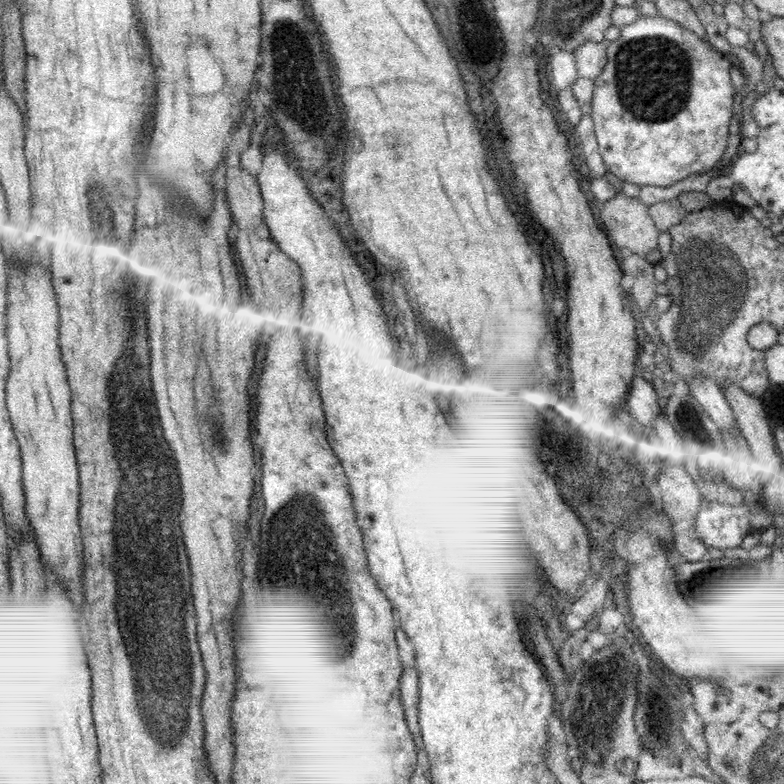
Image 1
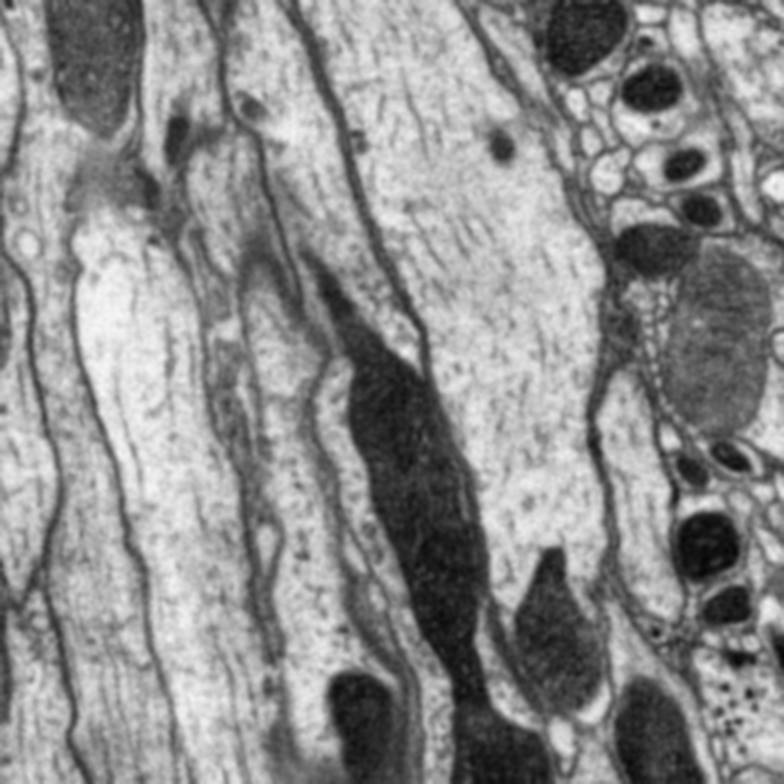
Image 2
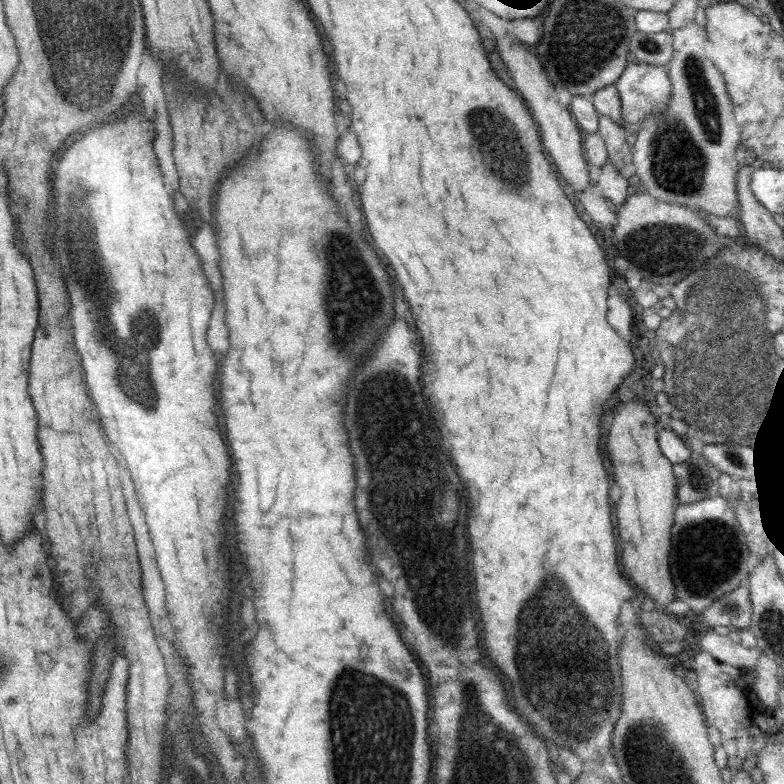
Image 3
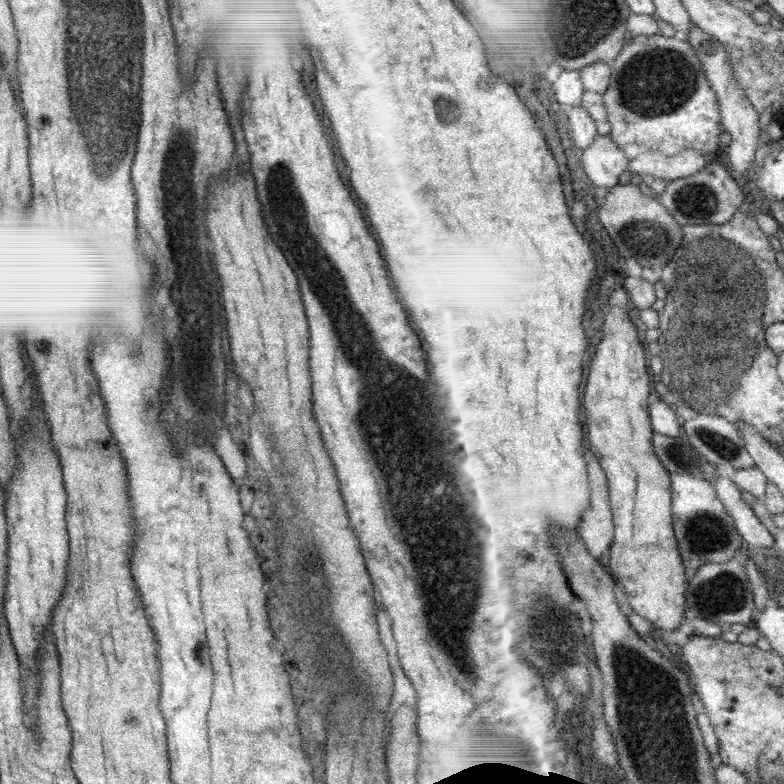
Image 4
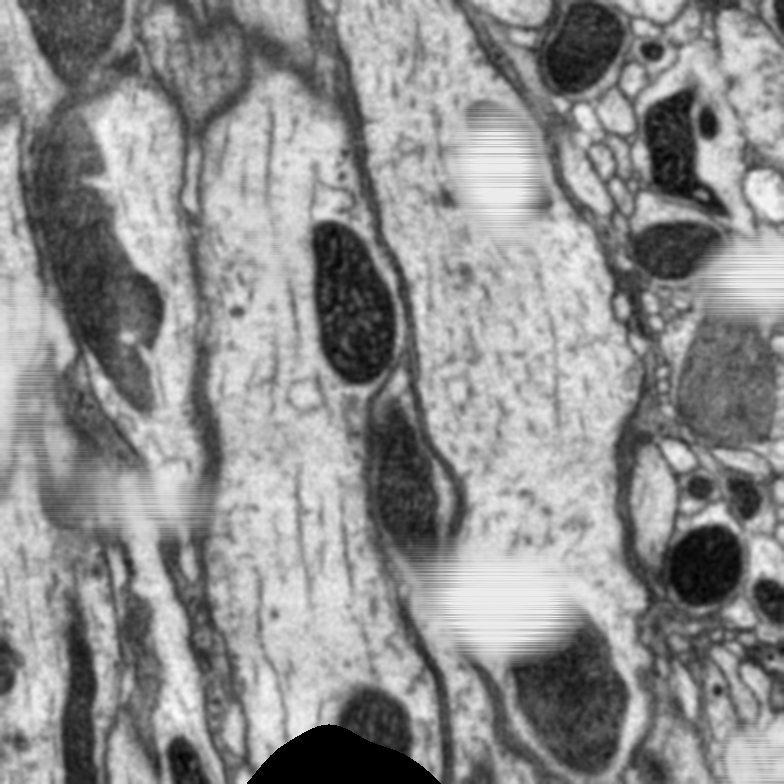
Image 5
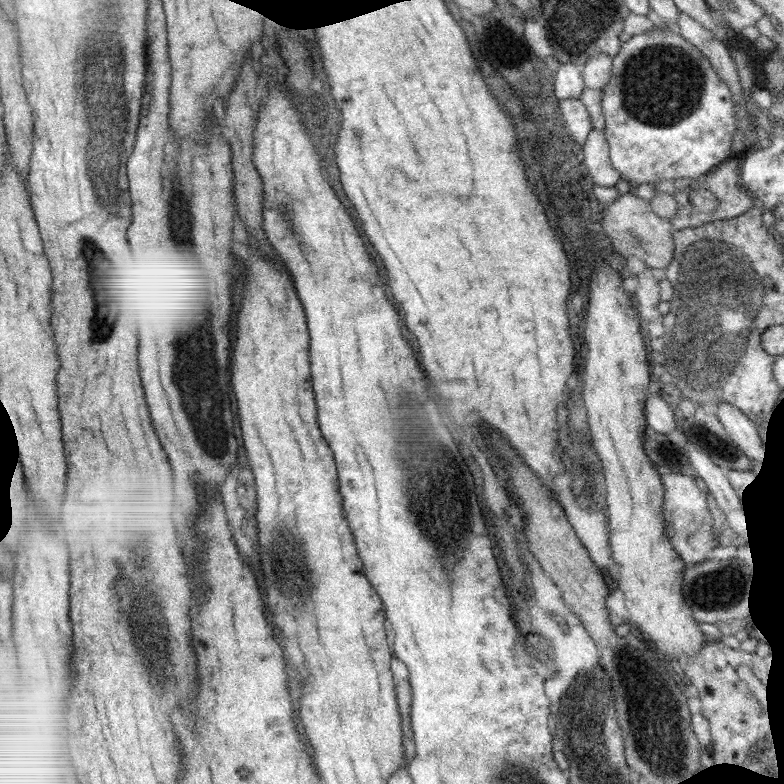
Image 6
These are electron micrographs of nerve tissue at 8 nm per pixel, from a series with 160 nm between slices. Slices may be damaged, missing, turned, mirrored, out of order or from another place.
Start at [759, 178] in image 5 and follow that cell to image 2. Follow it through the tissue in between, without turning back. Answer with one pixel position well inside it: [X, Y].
[783, 186]

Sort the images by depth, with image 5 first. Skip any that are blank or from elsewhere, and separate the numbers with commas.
5, 3, 2, 4, 6, 1

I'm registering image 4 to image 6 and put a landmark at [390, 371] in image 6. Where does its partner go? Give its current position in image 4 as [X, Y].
[392, 377]

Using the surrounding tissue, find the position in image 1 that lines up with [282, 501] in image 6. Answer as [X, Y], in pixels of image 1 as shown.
[290, 504]

